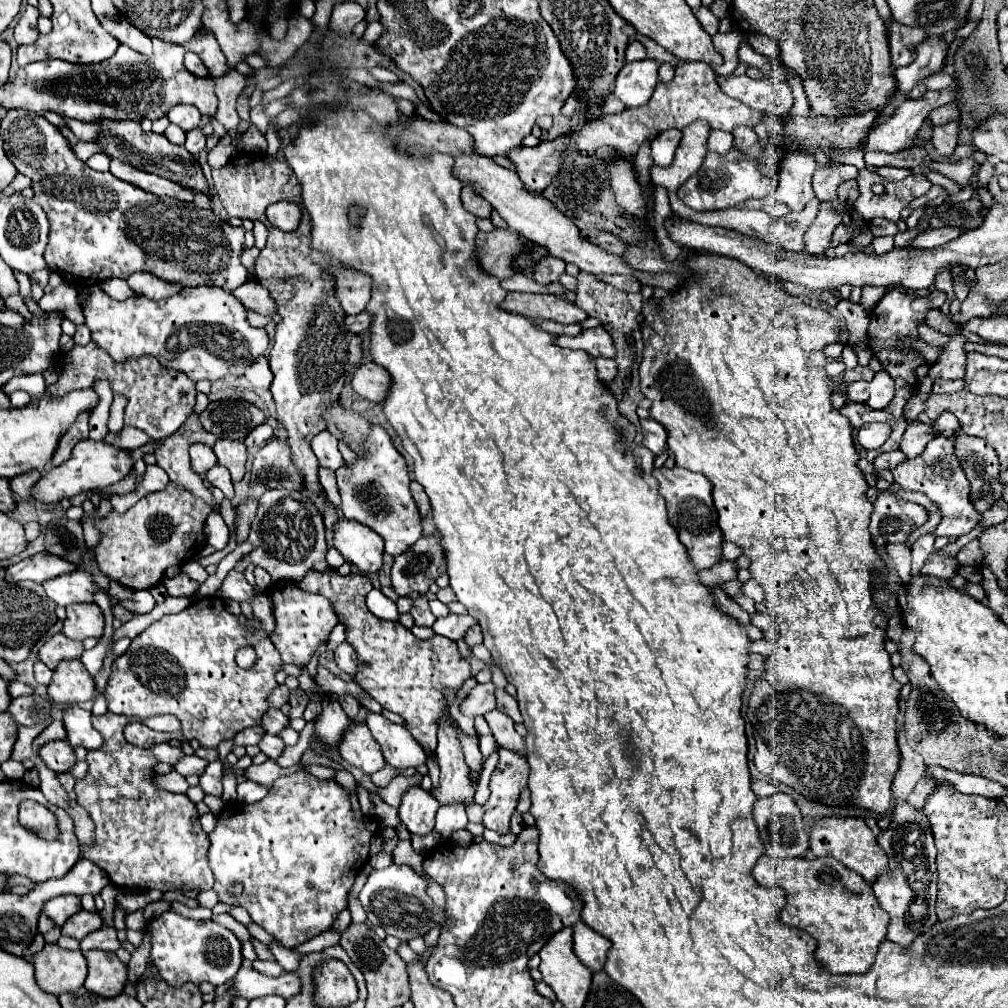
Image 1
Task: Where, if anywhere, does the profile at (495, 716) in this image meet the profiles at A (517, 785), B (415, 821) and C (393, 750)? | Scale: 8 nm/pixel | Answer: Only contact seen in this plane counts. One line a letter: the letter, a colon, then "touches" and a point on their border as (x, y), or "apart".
A: touches (513, 750)
B: apart
C: apart

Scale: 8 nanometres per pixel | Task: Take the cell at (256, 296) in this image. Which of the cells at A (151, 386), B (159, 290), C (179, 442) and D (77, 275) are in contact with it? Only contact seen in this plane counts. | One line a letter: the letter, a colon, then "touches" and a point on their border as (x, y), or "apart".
A: apart
B: apart
C: apart
D: touches (241, 285)

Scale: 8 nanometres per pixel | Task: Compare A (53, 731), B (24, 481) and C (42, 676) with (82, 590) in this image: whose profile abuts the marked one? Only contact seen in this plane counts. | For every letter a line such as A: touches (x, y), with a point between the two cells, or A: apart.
A: apart
B: apart
C: apart

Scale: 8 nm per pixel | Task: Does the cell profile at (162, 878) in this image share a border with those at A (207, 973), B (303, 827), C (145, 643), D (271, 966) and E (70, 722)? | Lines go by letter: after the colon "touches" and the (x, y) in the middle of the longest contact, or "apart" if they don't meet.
A: apart
B: touches (208, 861)
C: touches (123, 715)
D: apart
E: touches (99, 734)

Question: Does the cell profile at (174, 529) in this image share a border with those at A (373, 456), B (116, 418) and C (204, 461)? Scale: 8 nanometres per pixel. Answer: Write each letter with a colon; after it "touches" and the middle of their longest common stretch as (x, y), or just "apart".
A: apart
B: apart
C: apart

